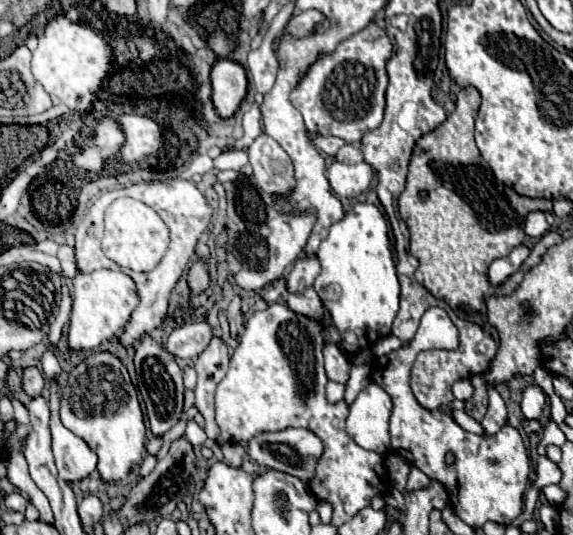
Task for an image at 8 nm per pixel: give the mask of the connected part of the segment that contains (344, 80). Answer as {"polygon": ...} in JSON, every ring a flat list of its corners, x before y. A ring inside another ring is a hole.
{"polygon":[[370,22,364,30,338,42,334,52,320,54,290,92,290,102,300,110,306,130,338,136,346,140,346,144,360,144,364,134,376,130,384,118,384,94,388,86,386,62,392,58,392,50,394,46,386,30]]}

